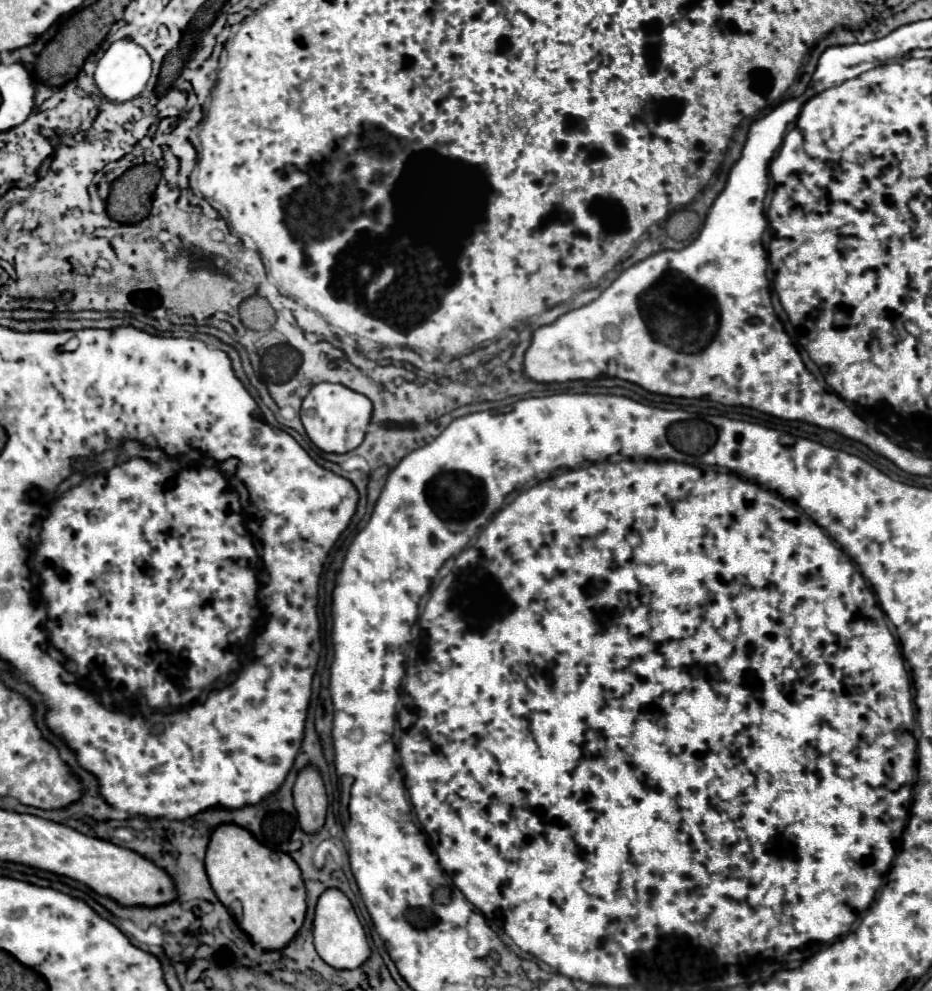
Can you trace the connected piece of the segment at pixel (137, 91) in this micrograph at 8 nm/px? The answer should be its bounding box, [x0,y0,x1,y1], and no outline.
[95,37,151,101]

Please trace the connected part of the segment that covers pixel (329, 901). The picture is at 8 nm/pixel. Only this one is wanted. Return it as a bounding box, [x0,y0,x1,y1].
[313,889,371,969]

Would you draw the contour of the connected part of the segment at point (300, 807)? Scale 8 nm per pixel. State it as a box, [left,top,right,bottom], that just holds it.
[293,765,327,833]

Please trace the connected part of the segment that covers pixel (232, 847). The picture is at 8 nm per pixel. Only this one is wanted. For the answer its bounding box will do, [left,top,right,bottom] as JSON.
[205,823,307,949]

